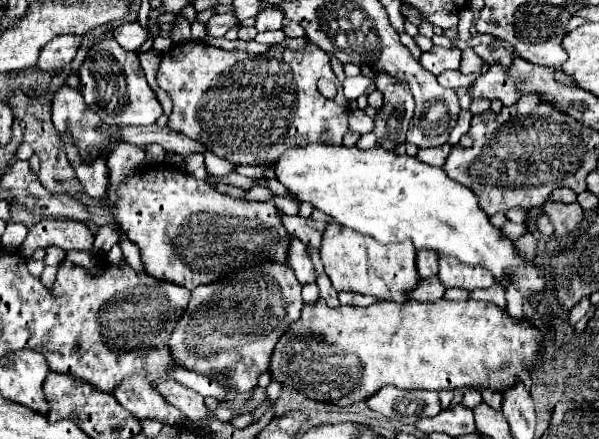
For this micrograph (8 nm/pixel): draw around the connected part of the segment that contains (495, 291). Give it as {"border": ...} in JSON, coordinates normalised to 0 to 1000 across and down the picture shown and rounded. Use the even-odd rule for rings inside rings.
{"border":[[[826,645],[826,649],[820,649],[816,658],[790,658],[790,667],[783,667],[783,677],[786,681],[796,681],[796,686],[816,686],[816,690],[826,690],[830,699],[836,699],[836,704],[843,704],[843,658],[833,649],[833,645]]]}

